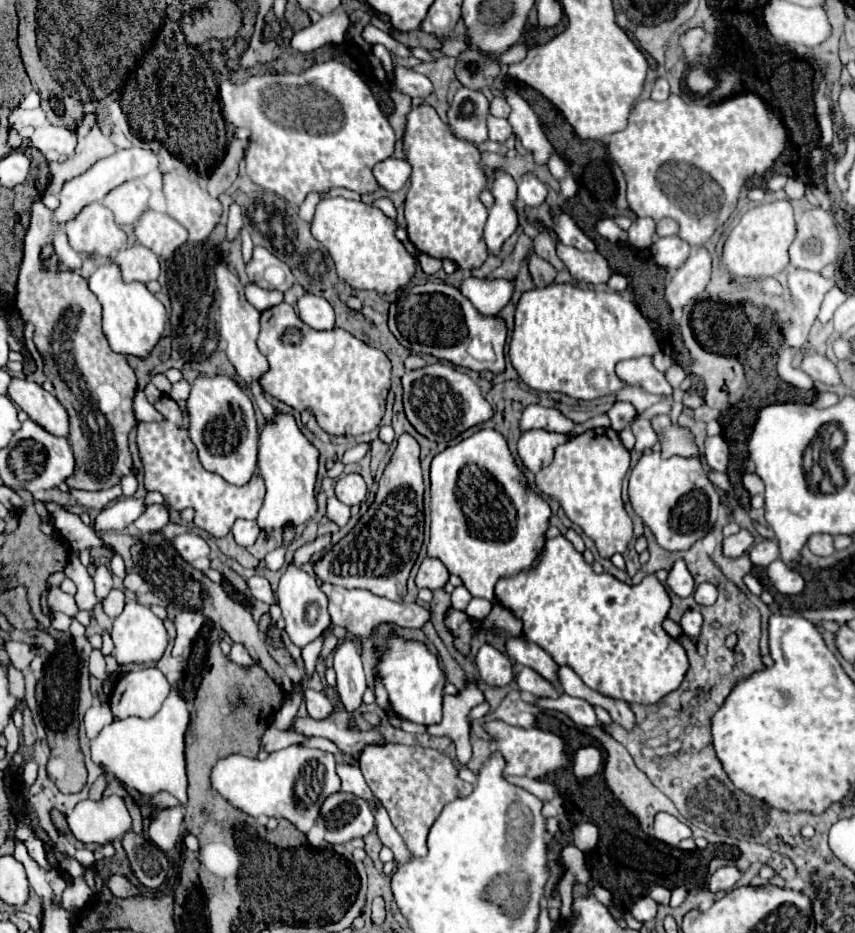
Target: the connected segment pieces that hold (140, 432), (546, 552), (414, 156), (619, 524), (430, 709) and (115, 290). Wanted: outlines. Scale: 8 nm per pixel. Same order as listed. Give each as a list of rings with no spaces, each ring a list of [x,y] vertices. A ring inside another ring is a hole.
[[[161,396],[155,408],[165,416],[165,420],[141,422],[137,426],[137,446],[145,470],[145,488],[159,490],[175,510],[183,510],[187,506],[195,508],[195,526],[215,538],[225,536],[239,518],[255,520],[265,496],[265,484],[261,484],[261,478],[255,474],[245,488],[233,488],[221,476],[207,472],[201,466],[197,448],[185,430],[185,416],[181,416],[179,406],[169,396]]]
[[[563,534],[545,540],[539,564],[535,568],[501,578],[495,586],[495,596],[523,620],[523,636],[527,640],[539,644],[557,664],[569,664],[589,688],[609,698],[621,698],[629,704],[657,704],[657,700],[675,690],[685,678],[689,668],[687,654],[661,626],[667,618],[671,600],[657,576],[647,574],[641,584],[629,586],[611,574],[595,574]]]
[[[417,106],[407,114],[405,134],[403,134],[403,150],[405,160],[411,164],[411,190],[405,200],[405,220],[407,220],[407,234],[409,240],[417,246],[419,252],[429,254],[433,258],[449,258],[459,268],[471,270],[479,268],[487,258],[487,246],[483,240],[483,226],[487,220],[487,208],[481,204],[479,194],[487,186],[487,178],[483,174],[479,162],[479,150],[469,144],[467,140],[459,140],[449,126],[437,116],[431,106]]]
[[[595,428],[557,446],[553,462],[541,472],[537,472],[535,482],[541,494],[555,498],[565,510],[565,516],[595,542],[599,554],[603,558],[611,558],[613,554],[623,554],[629,542],[633,540],[633,524],[621,502],[621,484],[623,484],[627,470],[629,470],[629,450],[621,444],[619,434],[613,428]]]
[[[391,630],[389,644],[383,650],[381,658],[377,658],[375,674],[381,680],[381,684],[385,686],[393,712],[399,718],[405,718],[405,720],[411,720],[411,722],[423,724],[423,726],[431,726],[441,720],[443,688],[447,684],[447,678],[439,666],[437,656],[423,642],[403,640],[397,636],[397,632]]]
[[[103,264],[99,266],[91,276],[89,276],[89,288],[91,292],[99,298],[99,302],[103,304],[103,332],[111,344],[111,348],[117,352],[117,354],[123,354],[123,356],[137,356],[137,358],[147,358],[153,348],[157,346],[157,342],[161,340],[163,336],[163,330],[165,330],[165,322],[167,322],[167,312],[165,312],[165,306],[145,288],[145,284],[139,284],[139,282],[131,282],[131,284],[125,284],[121,280],[121,272],[115,264]]]

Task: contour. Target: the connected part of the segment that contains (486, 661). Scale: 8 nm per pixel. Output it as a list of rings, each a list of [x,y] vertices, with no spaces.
[[[483,644],[479,648],[475,664],[481,678],[489,686],[507,686],[513,680],[513,666],[511,666],[509,656],[505,656],[491,644]]]

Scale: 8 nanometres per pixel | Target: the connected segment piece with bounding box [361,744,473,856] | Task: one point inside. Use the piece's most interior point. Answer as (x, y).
(413, 784)

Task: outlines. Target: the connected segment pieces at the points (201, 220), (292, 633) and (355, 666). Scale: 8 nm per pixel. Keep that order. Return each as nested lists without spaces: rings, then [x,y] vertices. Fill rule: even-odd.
[[[169,172],[163,176],[167,212],[189,232],[191,242],[203,242],[221,220],[221,202],[211,198],[195,178]]]
[[[289,564],[285,568],[279,588],[277,588],[277,598],[279,598],[279,606],[283,610],[283,618],[287,622],[285,632],[289,634],[289,638],[295,646],[307,646],[309,642],[319,638],[331,626],[329,612],[327,612],[327,596],[319,588],[317,578],[307,574],[303,568],[299,568],[295,564]]]
[[[343,640],[335,650],[335,672],[337,672],[337,692],[343,704],[355,712],[361,704],[361,696],[367,688],[365,672],[361,666],[361,656],[353,640]]]

